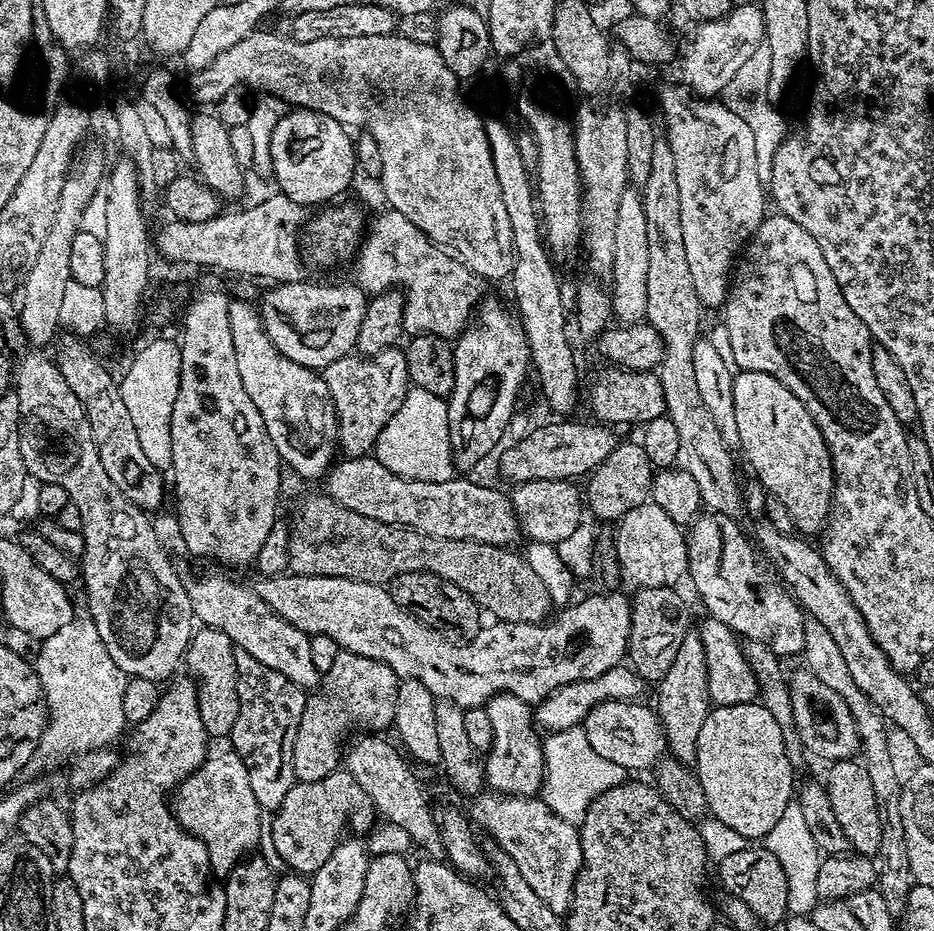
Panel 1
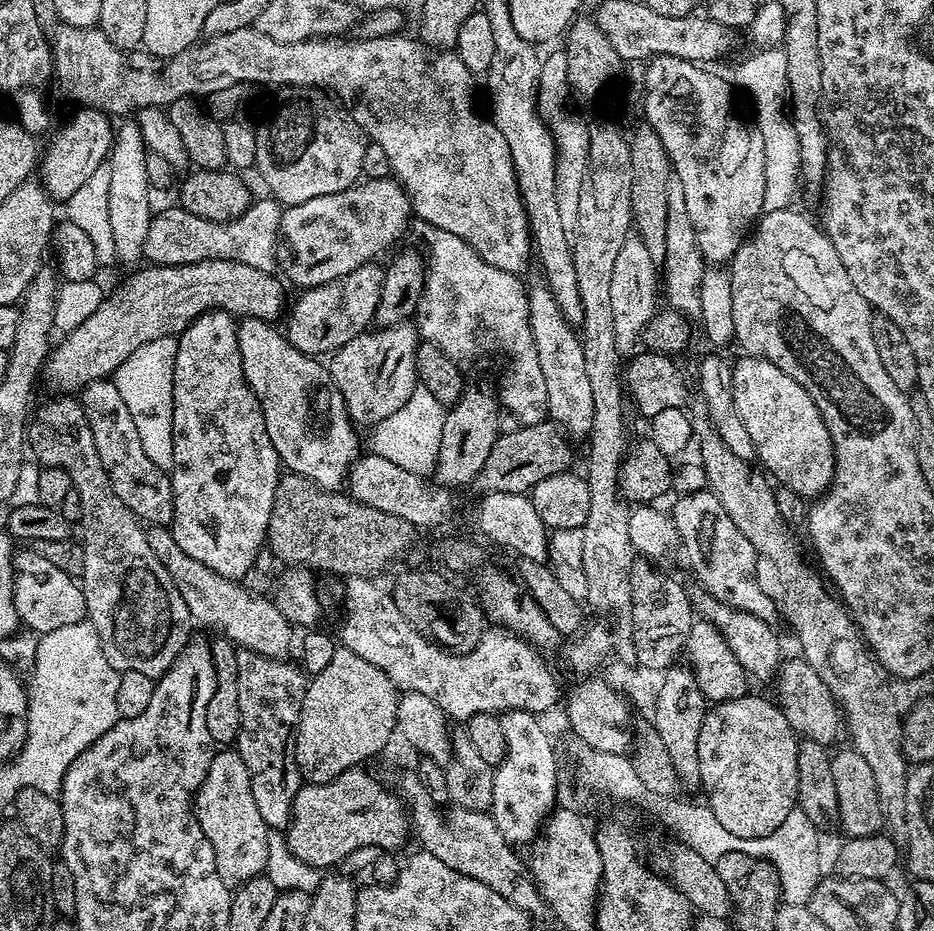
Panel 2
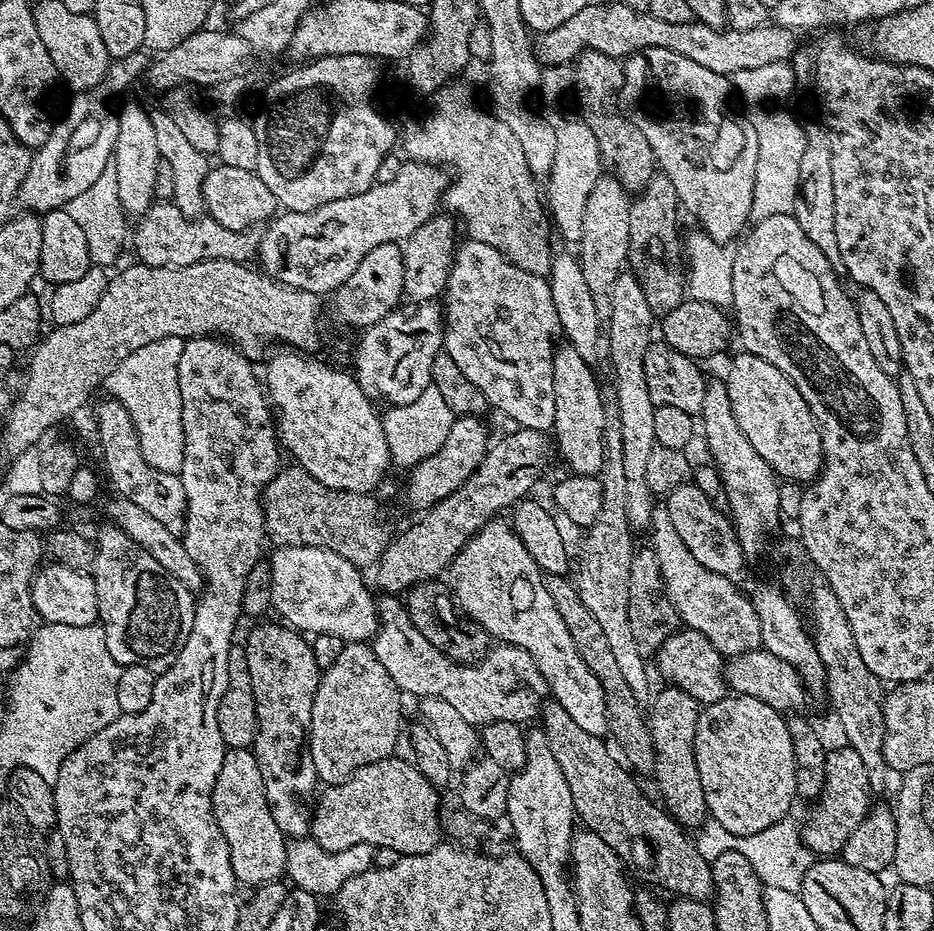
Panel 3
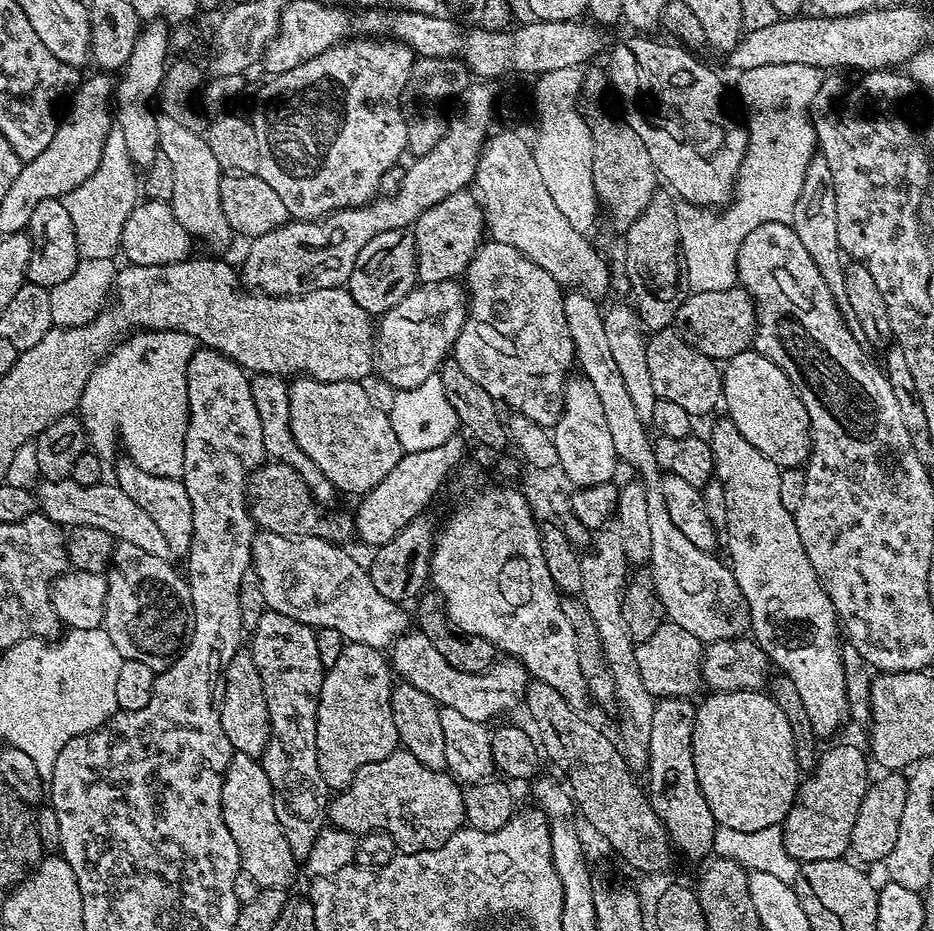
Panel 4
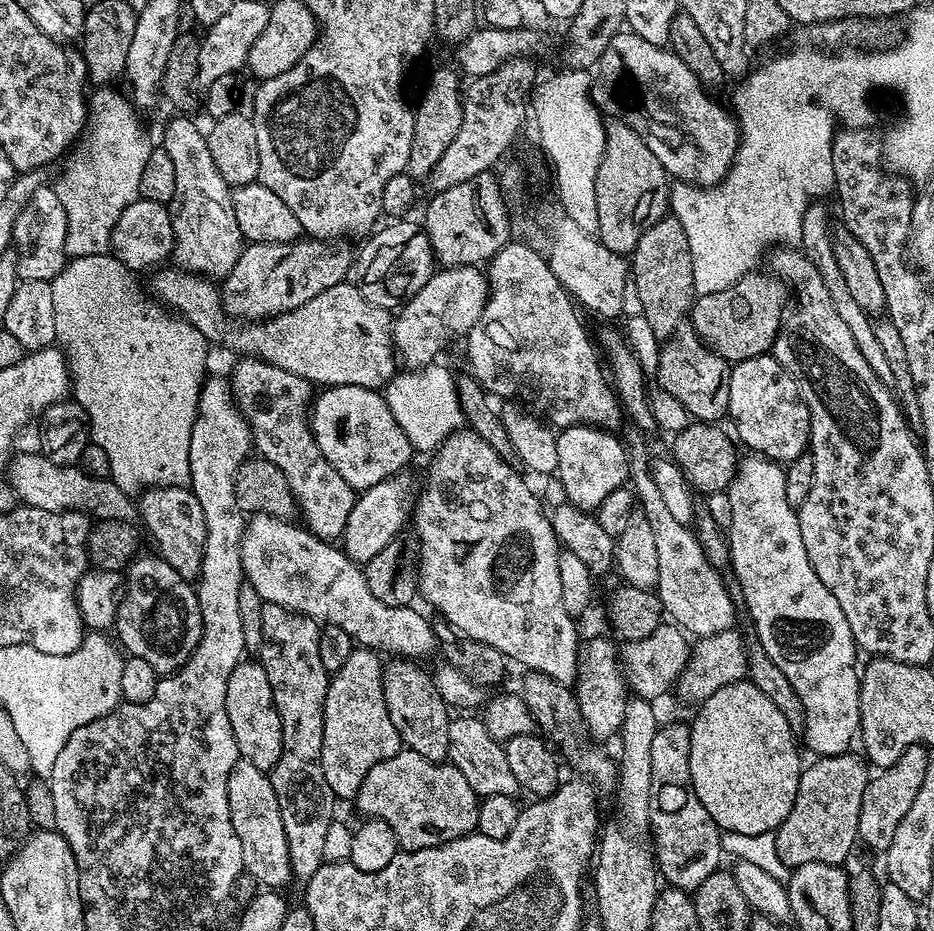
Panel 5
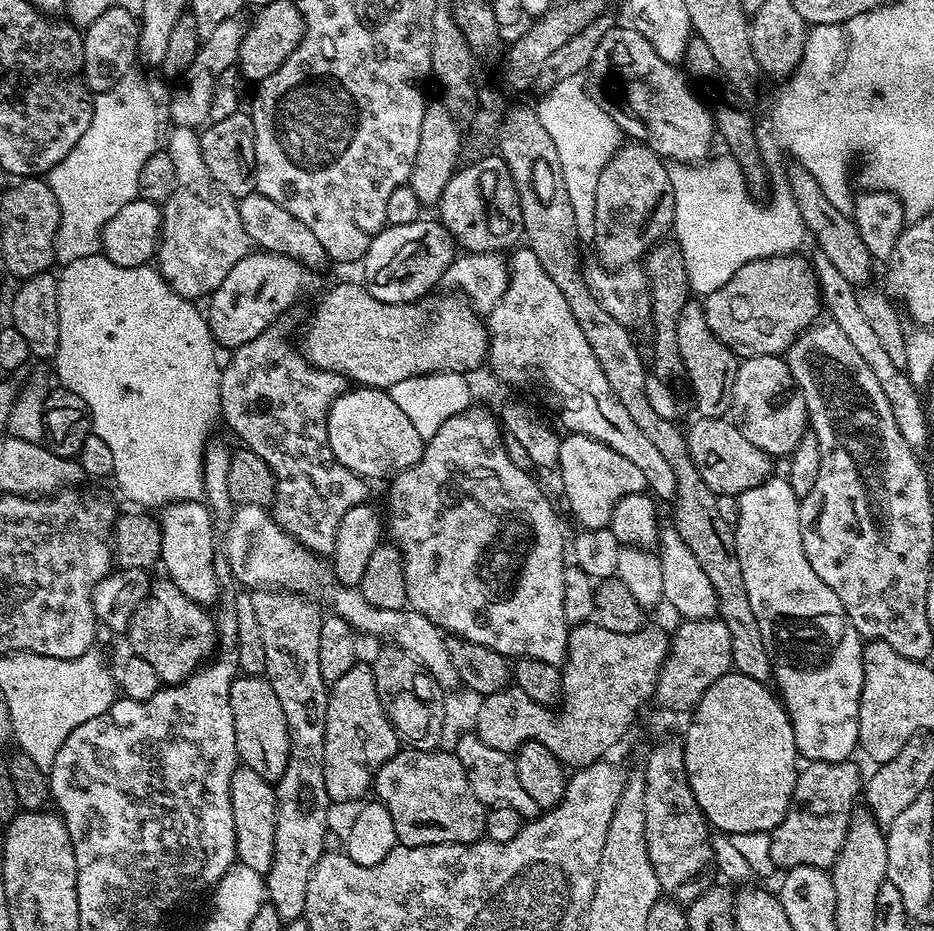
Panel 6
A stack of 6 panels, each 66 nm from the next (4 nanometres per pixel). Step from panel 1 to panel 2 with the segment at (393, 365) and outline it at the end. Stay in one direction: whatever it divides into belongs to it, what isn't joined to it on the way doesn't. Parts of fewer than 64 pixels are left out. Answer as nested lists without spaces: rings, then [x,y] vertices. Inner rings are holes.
[[[415,323],[377,327],[376,332],[372,331],[358,333],[330,356],[331,383],[342,394],[348,415],[356,426],[374,426],[382,422],[382,418],[390,418],[390,414],[399,410],[418,386],[415,358],[422,337]]]

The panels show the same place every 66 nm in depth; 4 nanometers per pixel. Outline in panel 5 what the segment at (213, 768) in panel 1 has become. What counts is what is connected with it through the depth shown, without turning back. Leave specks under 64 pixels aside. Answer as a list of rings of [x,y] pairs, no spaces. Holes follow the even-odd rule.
[[[237,760],[236,765],[228,771],[228,802],[234,834],[238,834],[238,842],[242,842],[244,872],[252,875],[265,889],[283,889],[283,884],[291,881],[293,874],[271,775],[250,762]]]

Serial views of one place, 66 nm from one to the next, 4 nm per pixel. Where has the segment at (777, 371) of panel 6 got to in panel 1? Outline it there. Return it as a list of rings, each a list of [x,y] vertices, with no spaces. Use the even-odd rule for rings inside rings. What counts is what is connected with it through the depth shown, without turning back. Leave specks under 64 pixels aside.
[[[743,370],[737,371],[733,375],[734,382],[734,419],[738,421],[738,434],[736,435],[738,441],[738,448],[744,451],[744,456],[748,459],[748,464],[753,468],[755,479],[759,480],[764,485],[764,491],[771,494],[775,499],[784,506],[791,514],[795,527],[801,533],[816,532],[816,534],[823,533],[824,525],[828,518],[828,511],[832,508],[832,486],[834,477],[832,475],[832,455],[828,452],[828,444],[824,441],[824,435],[820,433],[820,427],[816,424],[816,419],[808,413],[808,407],[795,396],[795,394],[788,389],[782,382],[778,382],[778,378],[774,378],[765,372],[745,372]]]

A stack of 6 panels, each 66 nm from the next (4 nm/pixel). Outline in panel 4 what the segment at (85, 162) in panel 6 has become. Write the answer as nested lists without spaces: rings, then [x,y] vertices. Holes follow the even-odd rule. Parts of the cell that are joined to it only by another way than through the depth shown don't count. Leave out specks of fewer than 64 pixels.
[[[114,126],[106,138],[98,168],[80,186],[62,197],[66,214],[70,214],[70,222],[74,222],[74,238],[83,259],[112,260],[120,252],[122,226],[126,226],[126,218],[130,218],[136,208],[136,192],[138,196],[138,169],[132,163],[130,150],[126,150],[122,130]]]

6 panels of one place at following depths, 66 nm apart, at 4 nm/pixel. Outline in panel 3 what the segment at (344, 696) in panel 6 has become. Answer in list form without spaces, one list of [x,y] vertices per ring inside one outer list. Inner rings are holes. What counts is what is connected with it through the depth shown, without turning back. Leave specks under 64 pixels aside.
[[[364,642],[345,643],[342,654],[338,654],[332,665],[321,671],[310,714],[306,747],[310,750],[316,778],[321,785],[341,784],[343,780],[350,778],[350,774],[354,774],[354,770],[370,762],[384,760],[397,751],[396,739],[400,736],[400,699],[400,689],[397,688],[394,678],[386,674],[386,666],[378,662],[372,647]]]

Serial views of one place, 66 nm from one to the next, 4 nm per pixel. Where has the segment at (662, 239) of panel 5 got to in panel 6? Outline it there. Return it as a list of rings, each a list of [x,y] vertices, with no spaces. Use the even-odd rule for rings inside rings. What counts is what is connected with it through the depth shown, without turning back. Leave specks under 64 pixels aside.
[[[661,242],[652,247],[652,251],[644,257],[642,261],[643,275],[648,277],[650,285],[650,299],[652,301],[651,323],[656,323],[656,368],[654,375],[660,380],[669,382],[675,381],[675,376],[678,377],[682,372],[680,357],[676,355],[678,350],[678,330],[676,329],[676,320],[682,314],[682,306],[686,306],[686,302],[690,298],[690,289],[688,286],[688,271],[686,270],[686,262],[680,253],[680,245],[675,242]]]

